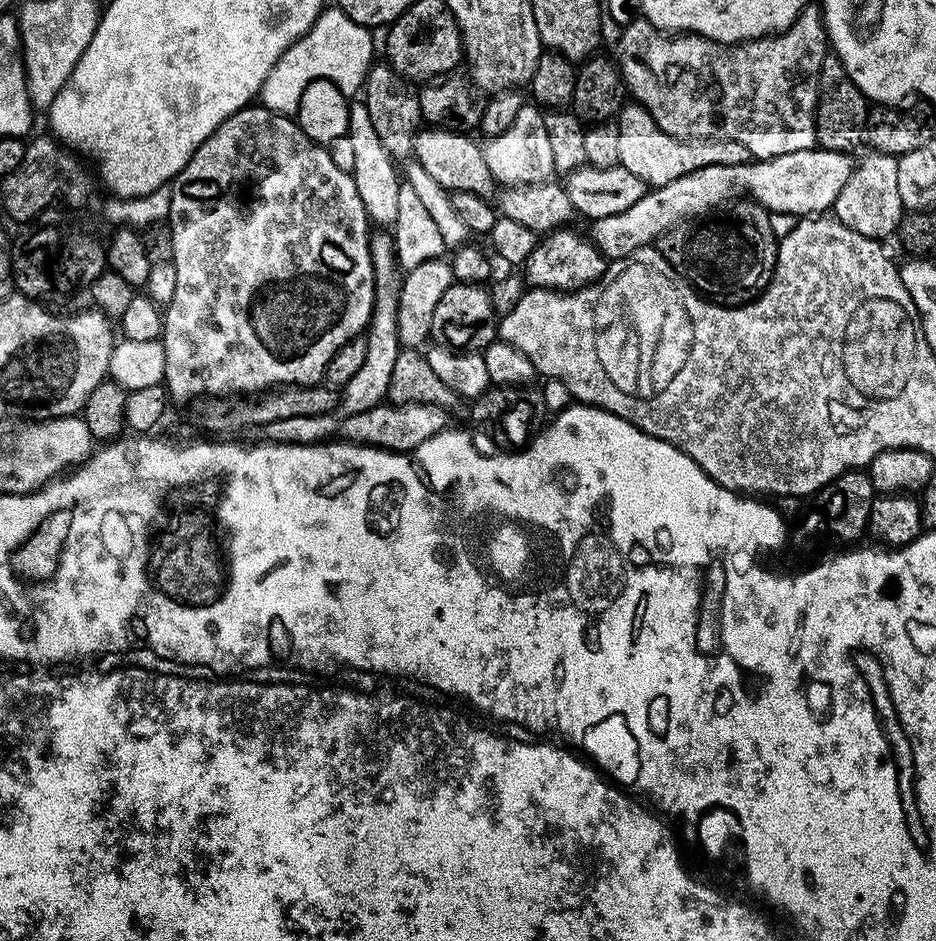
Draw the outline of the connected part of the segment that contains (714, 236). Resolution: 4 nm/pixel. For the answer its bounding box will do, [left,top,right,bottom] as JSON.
[658,198,778,305]

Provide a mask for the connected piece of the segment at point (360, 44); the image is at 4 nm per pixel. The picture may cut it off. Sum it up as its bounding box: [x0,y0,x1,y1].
[261,6,374,115]

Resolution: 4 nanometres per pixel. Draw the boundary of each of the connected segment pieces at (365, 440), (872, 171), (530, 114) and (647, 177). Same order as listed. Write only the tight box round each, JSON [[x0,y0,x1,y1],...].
[[339,402,449,452],[831,151,906,241],[483,106,556,186],[615,102,753,188]]

